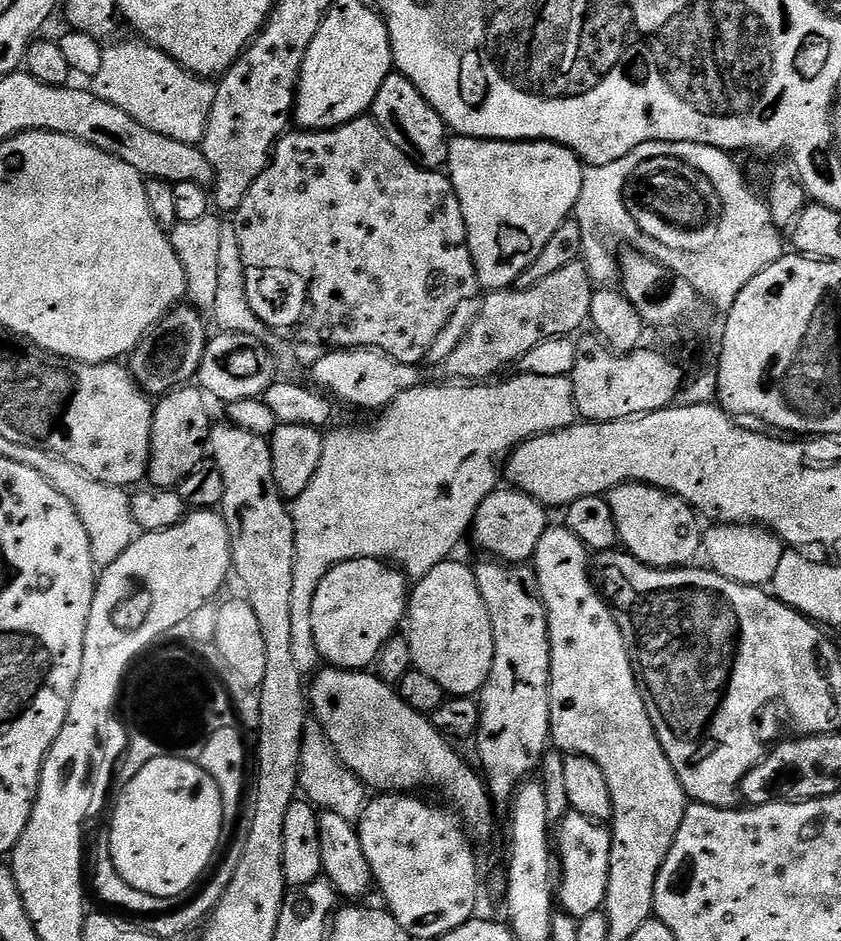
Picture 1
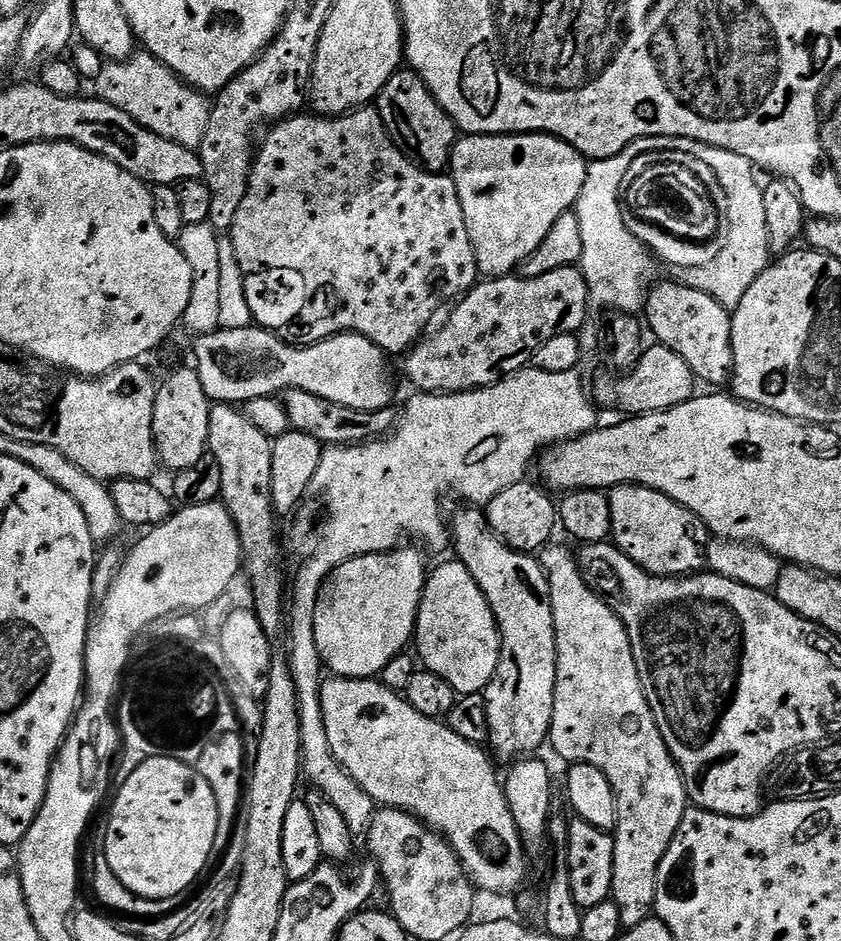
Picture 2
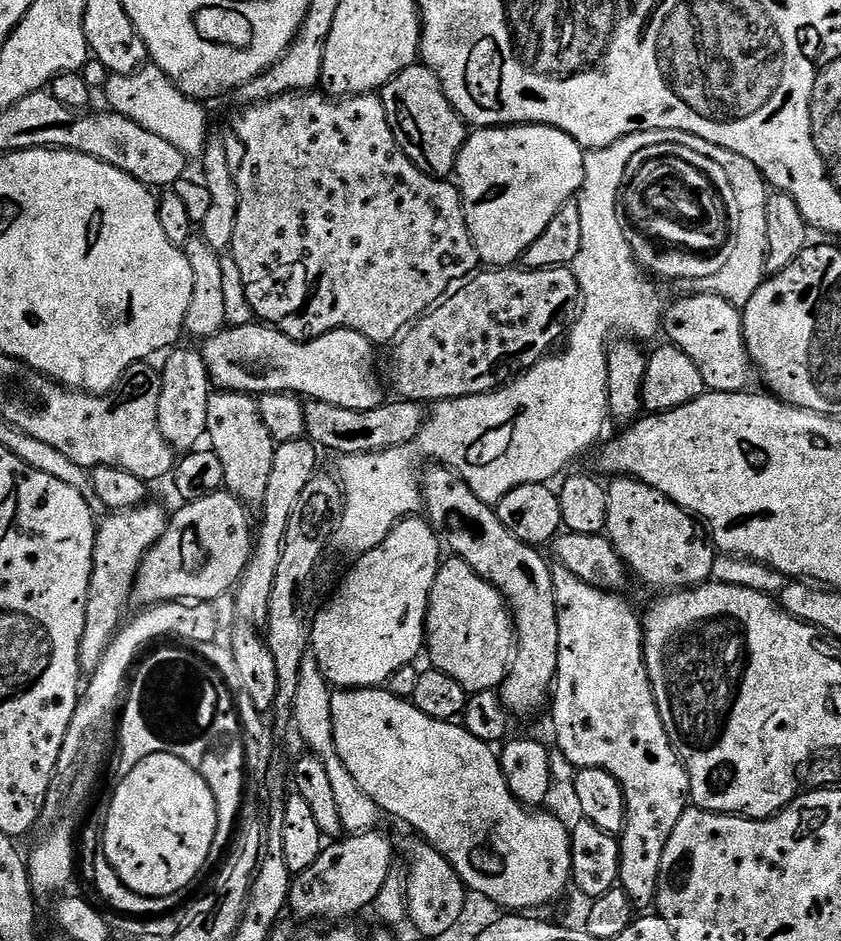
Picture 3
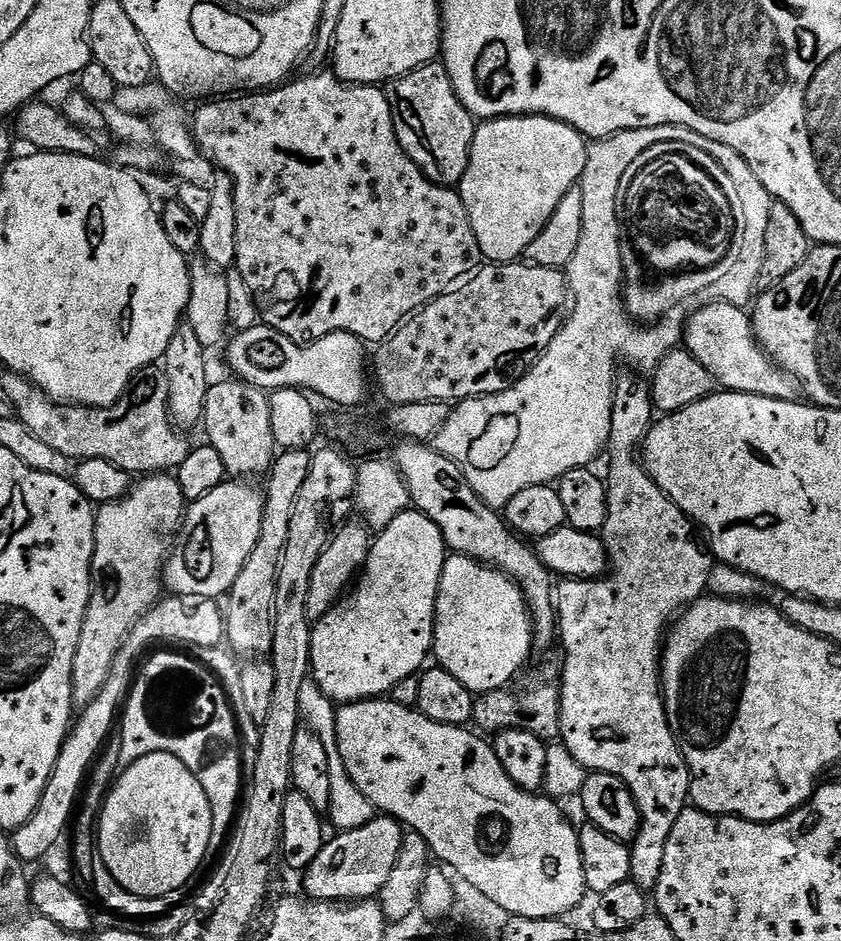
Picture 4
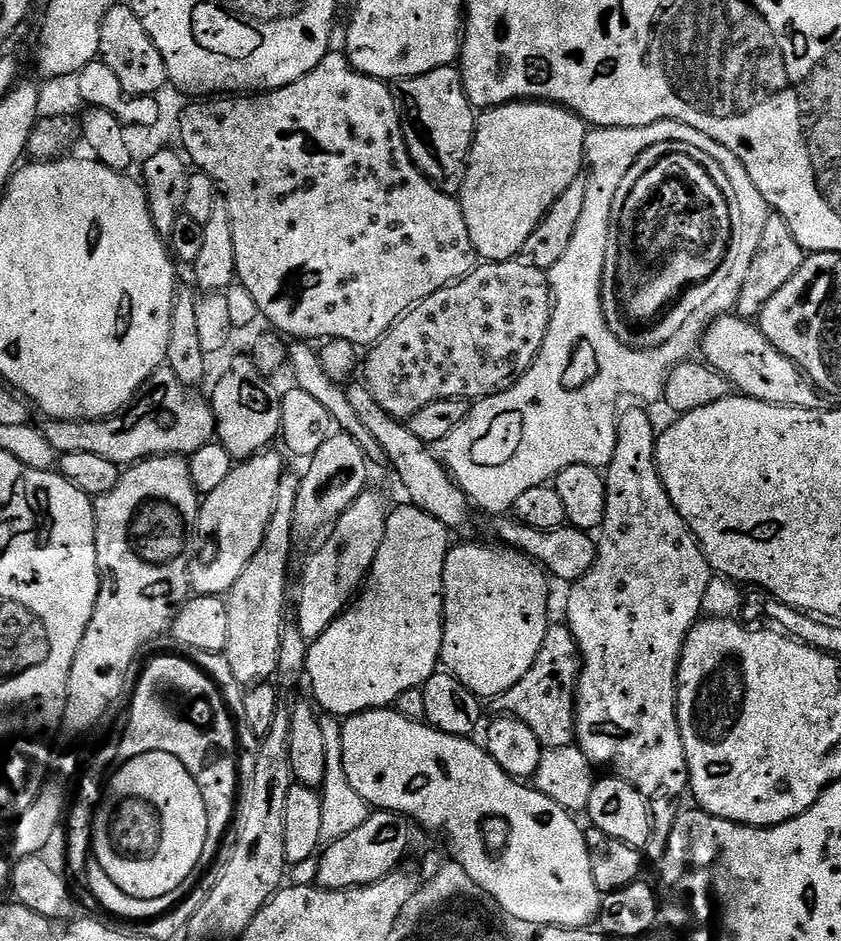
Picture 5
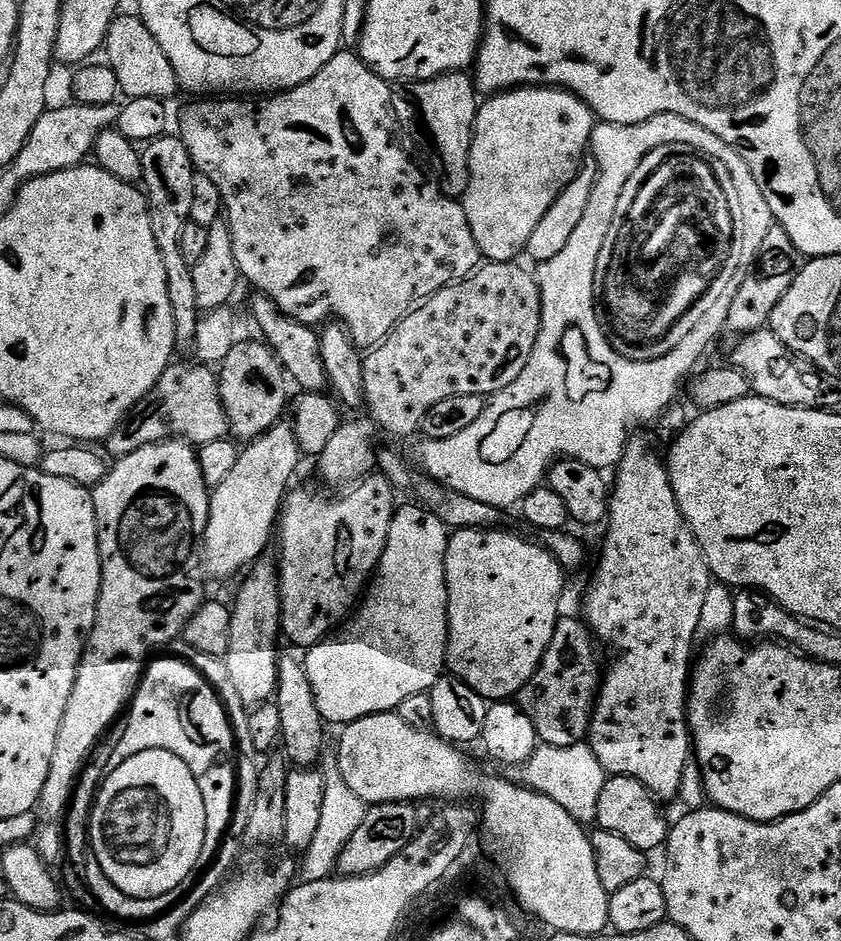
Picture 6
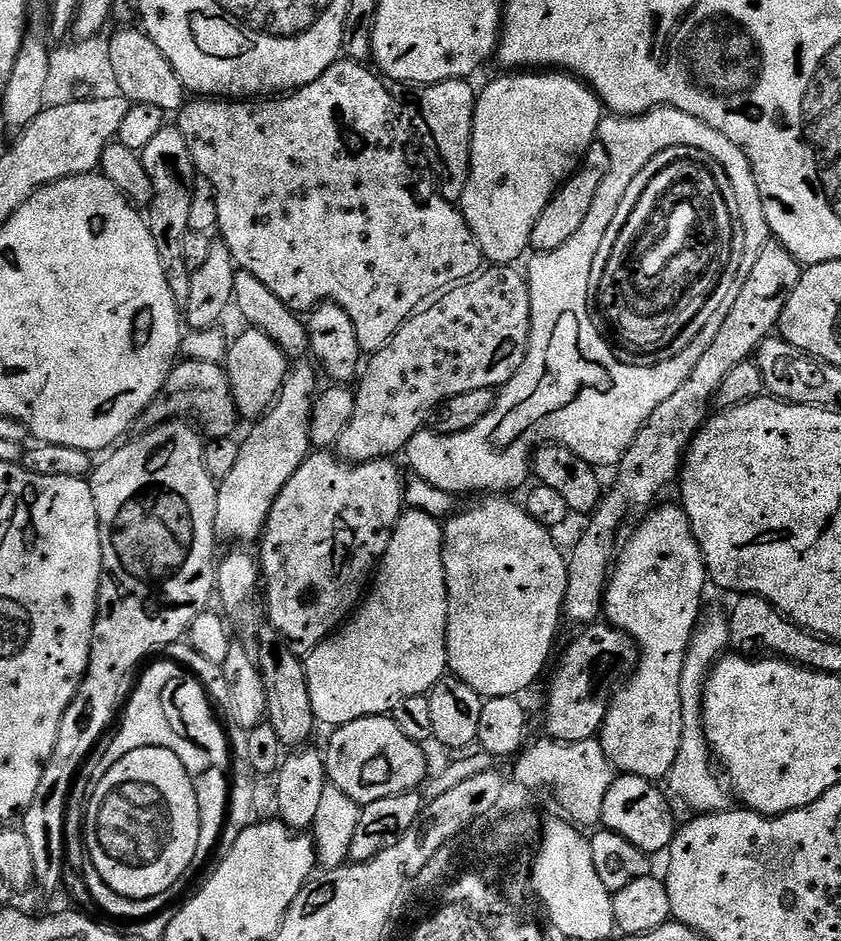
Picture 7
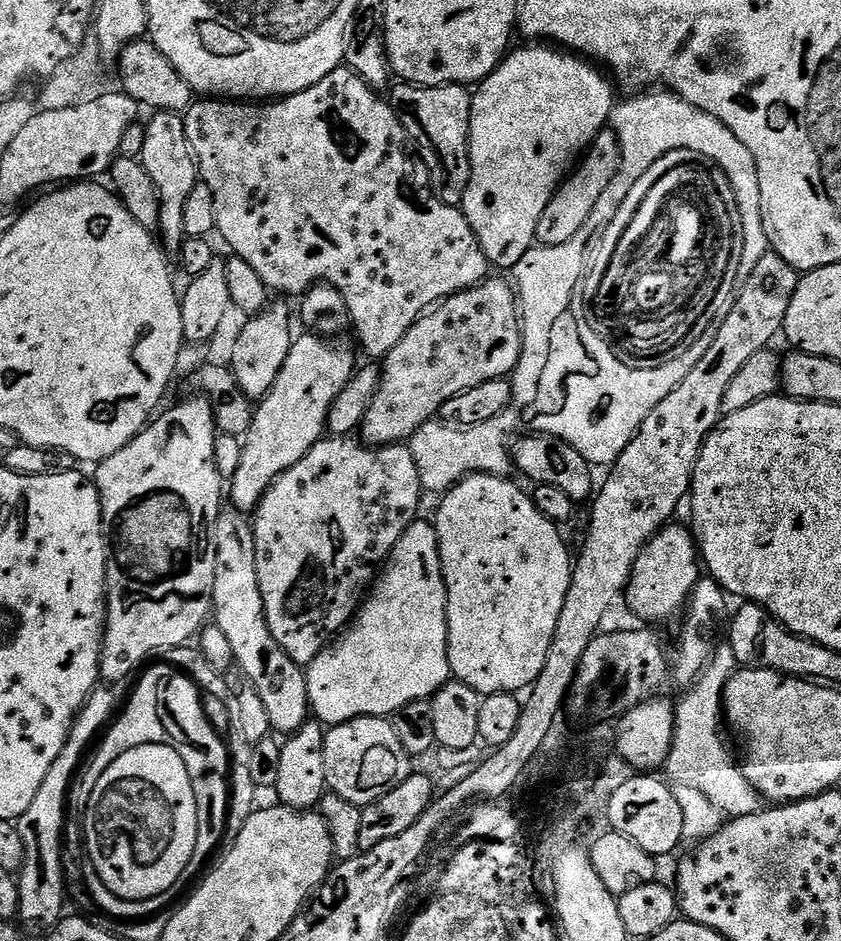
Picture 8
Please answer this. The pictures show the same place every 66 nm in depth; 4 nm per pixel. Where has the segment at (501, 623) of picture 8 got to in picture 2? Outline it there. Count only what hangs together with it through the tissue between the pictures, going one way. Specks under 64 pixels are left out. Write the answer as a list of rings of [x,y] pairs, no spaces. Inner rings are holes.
[[[455,558],[427,573],[416,619],[414,652],[427,671],[446,678],[460,696],[483,693],[494,678],[500,657],[500,630],[478,582]]]

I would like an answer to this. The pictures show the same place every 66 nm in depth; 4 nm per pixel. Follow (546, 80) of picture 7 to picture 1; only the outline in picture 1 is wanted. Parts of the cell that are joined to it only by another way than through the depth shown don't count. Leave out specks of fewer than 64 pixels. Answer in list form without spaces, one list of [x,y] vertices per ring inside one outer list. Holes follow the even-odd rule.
[[[456,136],[449,139],[446,175],[451,180],[458,202],[462,206],[462,218],[466,222],[470,254],[476,267],[476,277],[481,289],[499,290],[513,287],[516,279],[532,265],[534,258],[538,258],[538,254],[542,254],[546,242],[550,242],[550,238],[554,238],[554,230],[558,230],[558,226],[562,226],[565,220],[575,213],[578,194],[582,194],[582,178],[585,167],[584,161],[571,148],[564,148],[561,144],[551,144],[549,140],[479,140],[469,136]]]

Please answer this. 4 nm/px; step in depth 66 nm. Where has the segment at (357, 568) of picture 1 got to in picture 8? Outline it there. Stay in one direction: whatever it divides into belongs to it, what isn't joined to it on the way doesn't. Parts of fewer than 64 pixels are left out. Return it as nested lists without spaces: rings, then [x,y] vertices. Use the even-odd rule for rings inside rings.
[[[423,518],[417,519],[402,534],[402,538],[398,538],[394,550],[384,561],[370,591],[365,595],[360,611],[352,617],[347,627],[329,643],[328,647],[320,651],[318,658],[314,658],[314,662],[307,665],[306,675],[308,677],[308,703],[311,715],[325,726],[345,724],[347,720],[356,720],[359,716],[391,717],[393,712],[397,712],[399,708],[410,702],[427,700],[435,696],[437,690],[448,683],[450,679],[448,670],[448,595],[440,565],[440,543],[436,537],[435,523],[428,521],[427,524]]]

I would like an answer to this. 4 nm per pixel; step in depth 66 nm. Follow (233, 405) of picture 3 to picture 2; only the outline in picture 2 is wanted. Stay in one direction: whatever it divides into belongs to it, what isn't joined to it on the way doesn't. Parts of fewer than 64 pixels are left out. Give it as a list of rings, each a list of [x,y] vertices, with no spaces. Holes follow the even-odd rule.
[[[217,403],[210,414],[210,430],[208,431],[208,452],[218,462],[218,470],[222,470],[222,490],[220,500],[228,509],[230,518],[240,535],[240,555],[242,572],[248,577],[251,587],[250,607],[255,612],[258,622],[262,622],[262,630],[269,637],[276,638],[280,632],[280,591],[285,591],[284,572],[280,569],[280,532],[276,529],[278,517],[276,507],[272,504],[270,490],[270,466],[272,465],[272,440],[250,418],[244,415],[239,407],[231,403]]]

